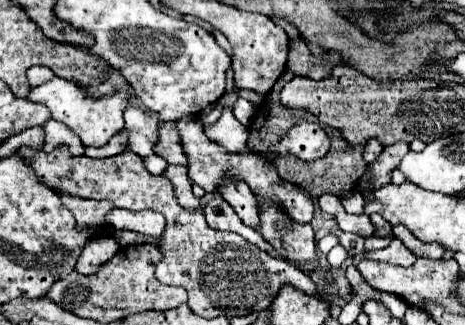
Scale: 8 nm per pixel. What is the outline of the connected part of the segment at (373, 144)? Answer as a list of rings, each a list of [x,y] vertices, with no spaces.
[[[369,140],[369,142],[367,142],[367,146],[365,146],[365,152],[363,152],[365,162],[367,162],[367,164],[371,164],[371,162],[381,154],[381,150],[383,150],[383,146],[381,146],[377,140]]]

